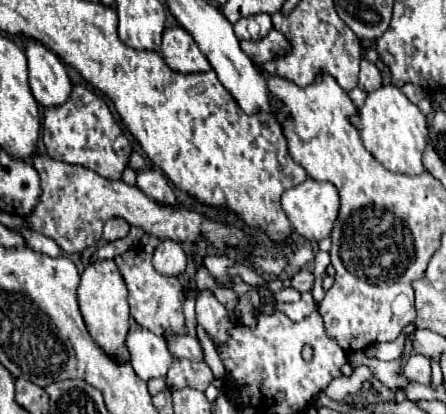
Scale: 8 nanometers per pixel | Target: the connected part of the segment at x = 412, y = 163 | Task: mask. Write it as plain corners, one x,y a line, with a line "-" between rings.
387,85
367,95
365,105
359,109
359,115
353,117
355,127
361,133
361,139
367,151
373,153
389,171
405,173
405,175
421,175
425,171
421,157
427,147
427,119
425,115
413,105
401,89

